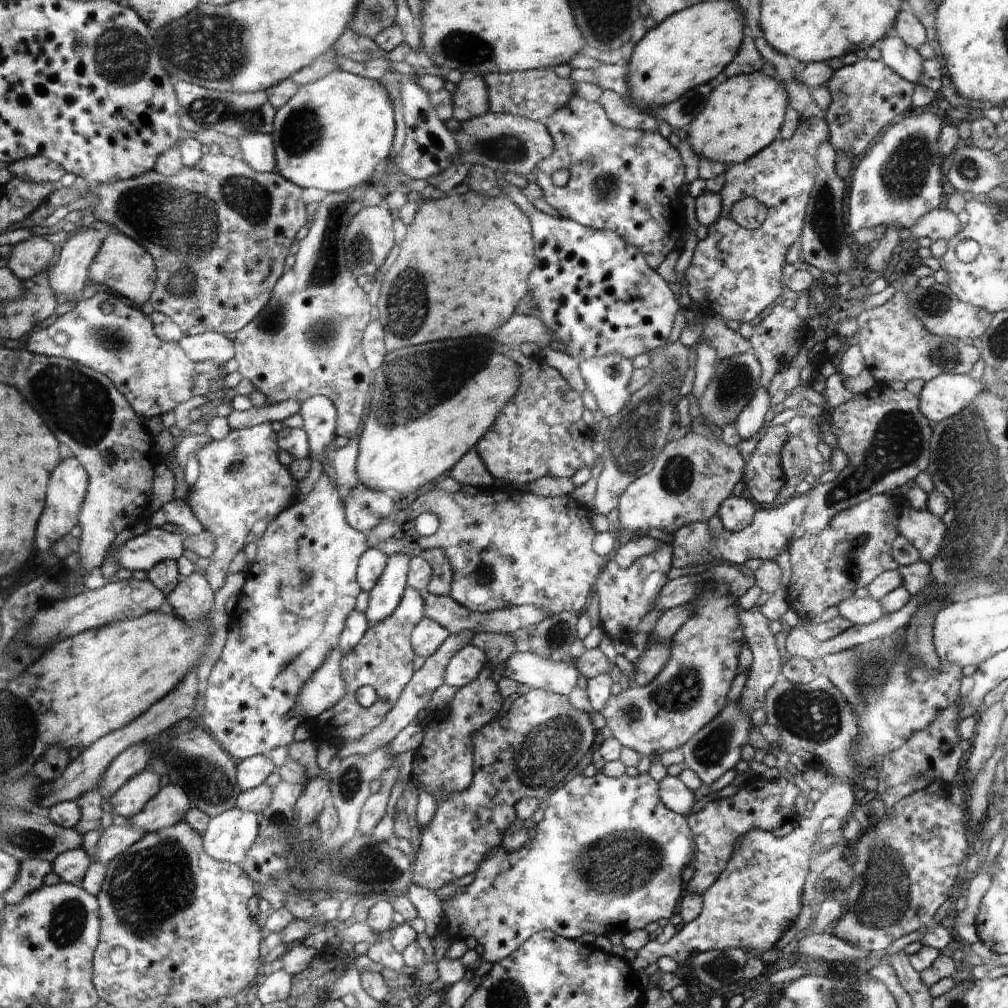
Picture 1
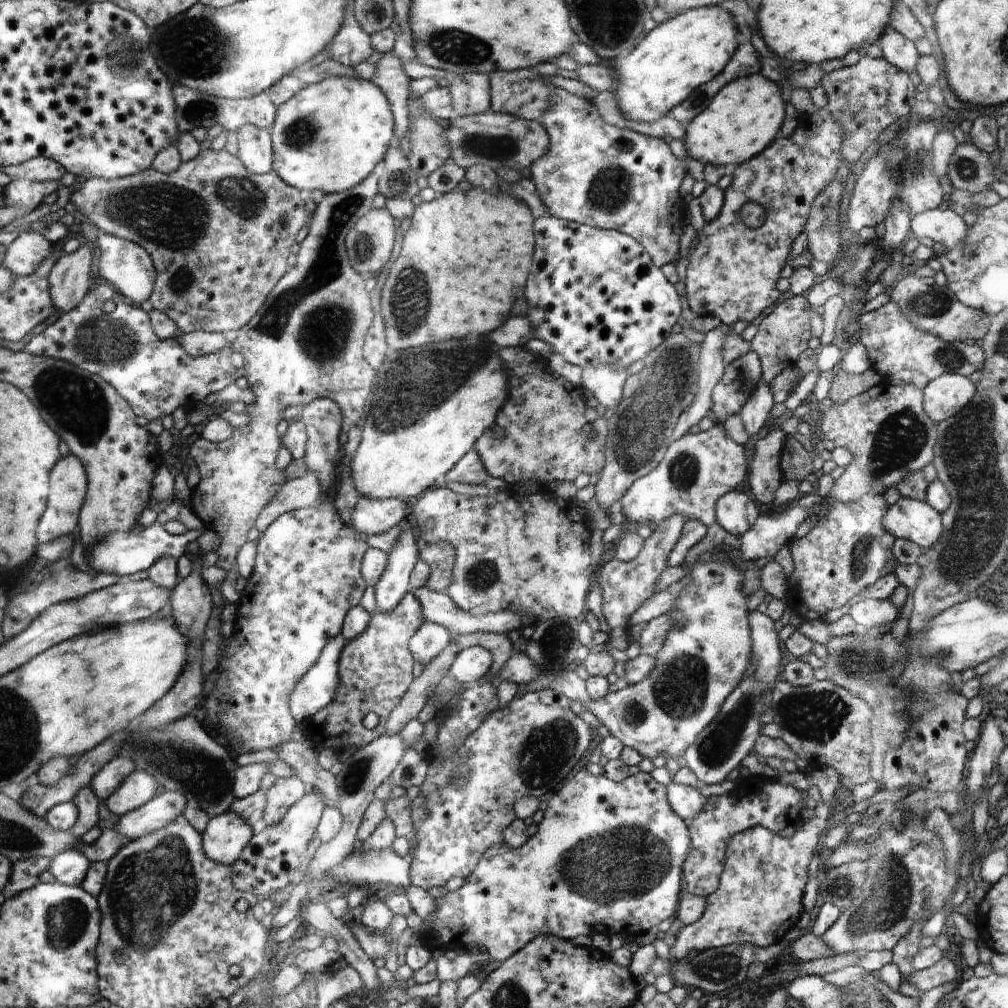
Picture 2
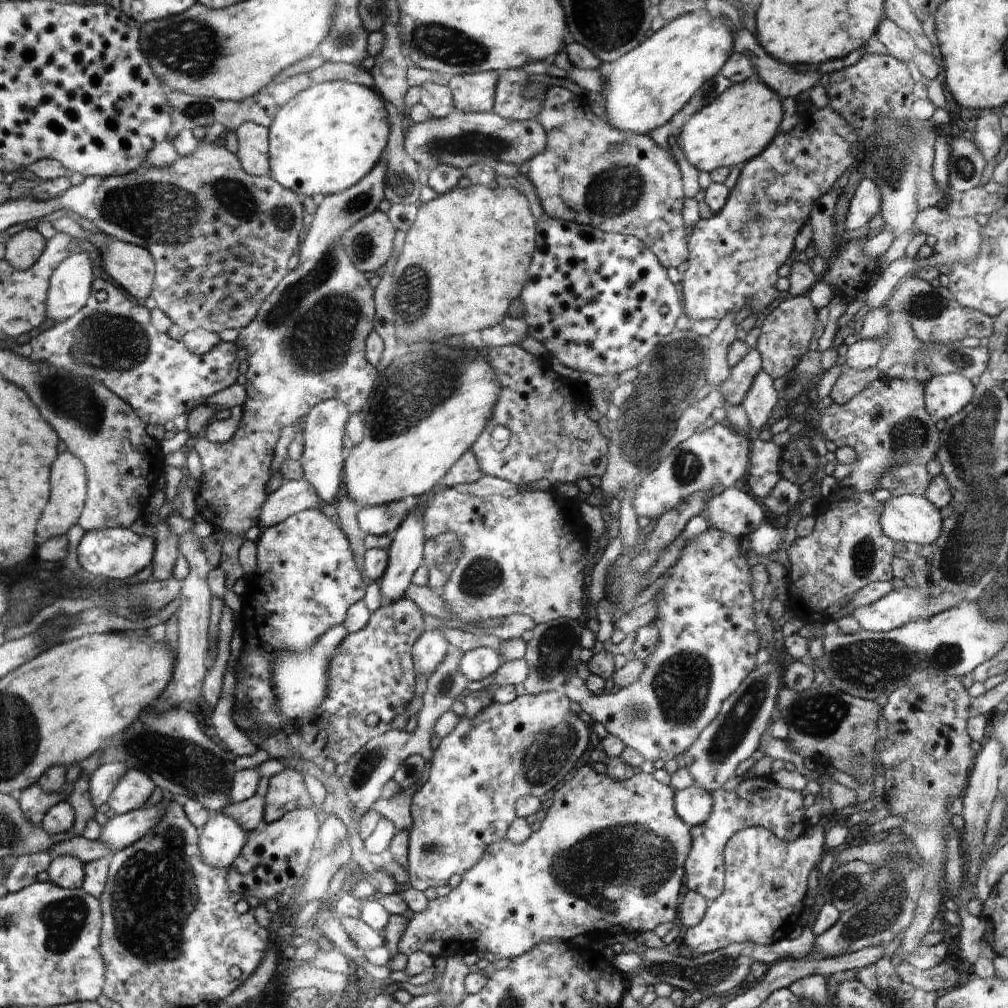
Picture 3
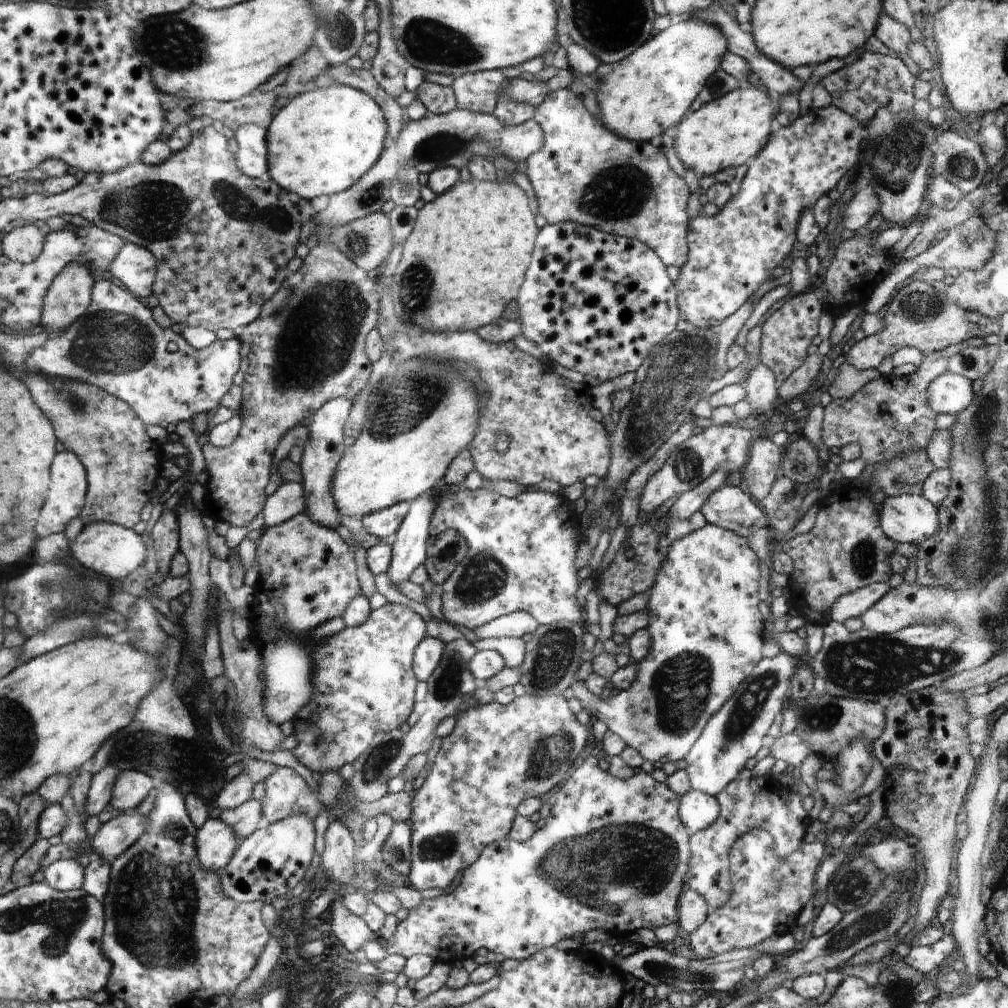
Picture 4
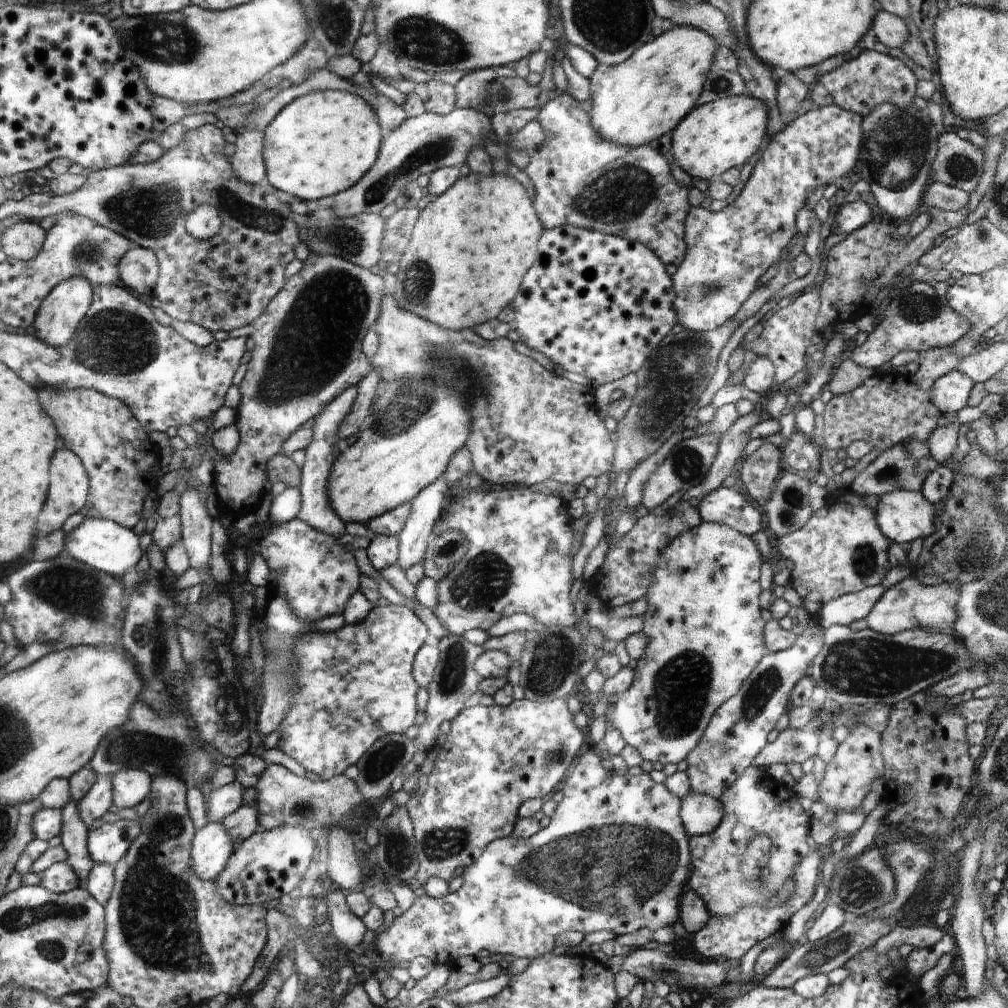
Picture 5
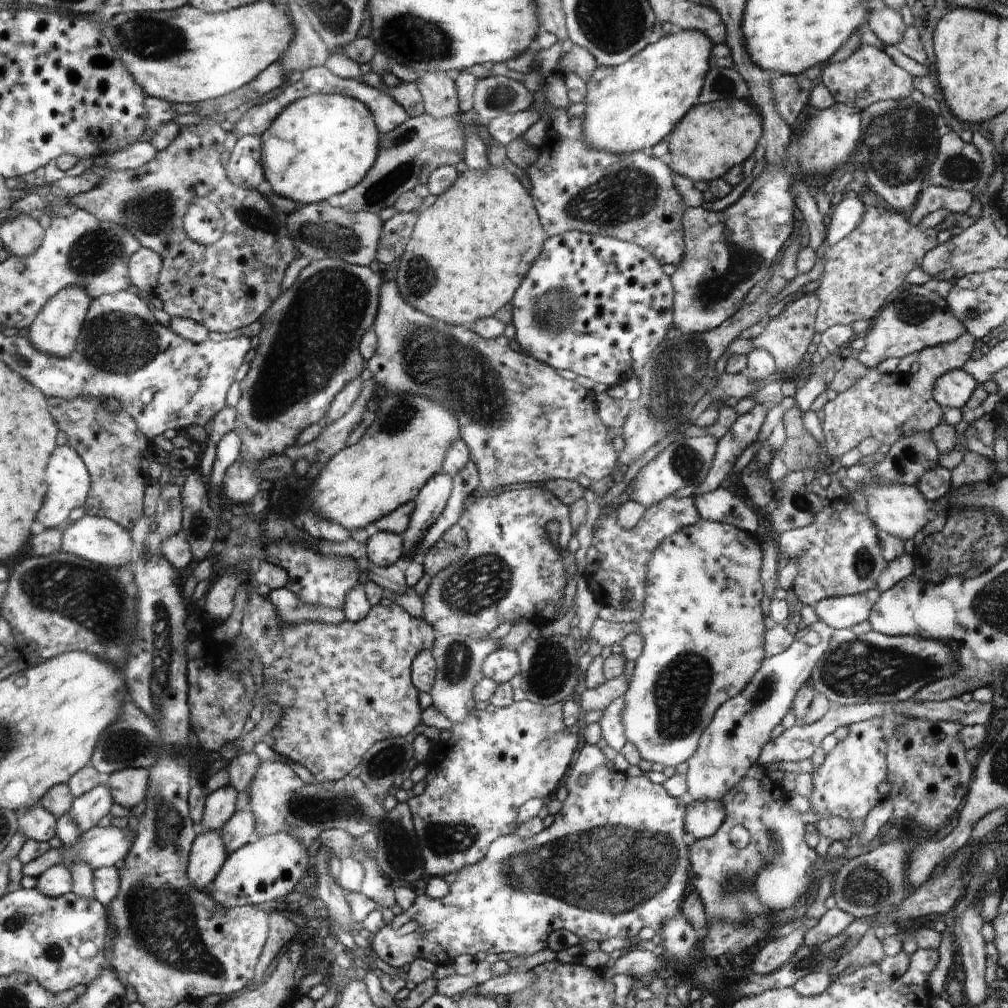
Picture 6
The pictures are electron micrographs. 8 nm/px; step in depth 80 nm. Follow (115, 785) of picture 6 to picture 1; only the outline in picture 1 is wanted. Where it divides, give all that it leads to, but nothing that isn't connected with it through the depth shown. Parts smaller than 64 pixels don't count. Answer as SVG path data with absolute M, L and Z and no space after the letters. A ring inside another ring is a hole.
M144 769L125 782L110 798L113 815L133 817L160 792L160 775Z

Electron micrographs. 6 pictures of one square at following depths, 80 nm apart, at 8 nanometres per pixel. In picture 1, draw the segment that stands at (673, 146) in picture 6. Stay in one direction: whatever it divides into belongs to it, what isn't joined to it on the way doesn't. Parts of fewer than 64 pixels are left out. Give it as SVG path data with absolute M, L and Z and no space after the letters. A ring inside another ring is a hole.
M760 70L750 74L734 75L711 90L704 110L687 128L686 141L691 144L700 159L718 161L727 166L747 161L779 136L788 105L789 96L784 82L772 72L767 75Z

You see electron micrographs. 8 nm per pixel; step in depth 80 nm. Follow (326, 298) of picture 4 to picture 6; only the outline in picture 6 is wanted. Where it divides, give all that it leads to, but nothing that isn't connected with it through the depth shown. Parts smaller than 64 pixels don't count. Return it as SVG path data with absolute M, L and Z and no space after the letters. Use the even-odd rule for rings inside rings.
M334 258L311 259L300 272L294 284L282 292L282 298L274 302L274 310L266 310L266 318L260 318L260 344L250 370L239 382L241 396L236 404L235 432L241 441L238 460L226 468L222 478L222 492L235 504L248 504L256 498L258 478L252 472L254 460L264 460L282 455L284 448L292 446L298 434L310 424L318 424L328 406L350 382L366 372L367 361L362 358L360 346L364 332L372 326L380 305L382 278L366 266L356 266Z

